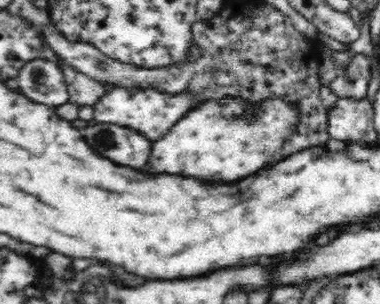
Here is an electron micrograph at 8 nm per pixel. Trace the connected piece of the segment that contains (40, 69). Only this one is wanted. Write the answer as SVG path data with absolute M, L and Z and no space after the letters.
M31 59L19 70L21 91L45 105L61 105L68 97L67 85L59 66L47 59Z

